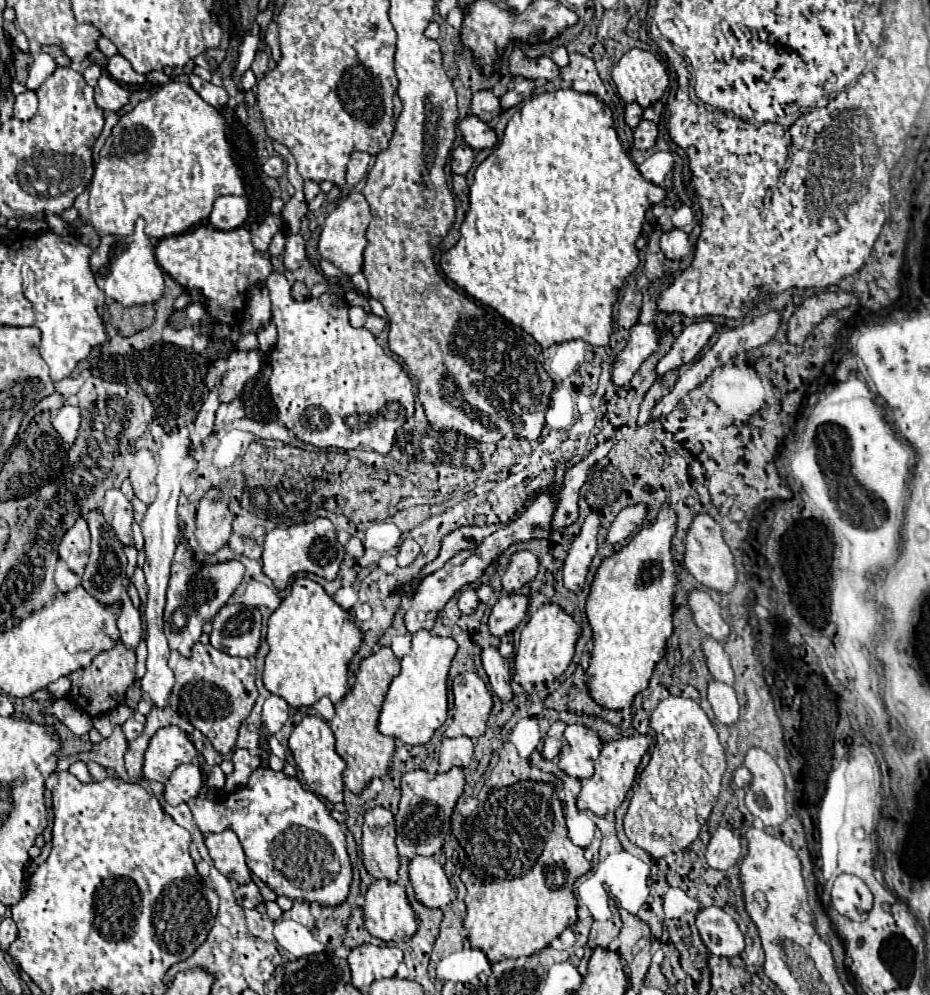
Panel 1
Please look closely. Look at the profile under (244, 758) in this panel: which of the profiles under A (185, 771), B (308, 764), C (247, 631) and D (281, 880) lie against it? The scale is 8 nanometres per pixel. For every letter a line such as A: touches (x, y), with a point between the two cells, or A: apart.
A: apart
B: apart
C: apart
D: touches (244, 783)

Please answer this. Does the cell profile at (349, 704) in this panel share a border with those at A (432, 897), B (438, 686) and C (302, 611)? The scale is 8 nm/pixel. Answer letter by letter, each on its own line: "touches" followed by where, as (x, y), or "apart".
A: apart
B: touches (382, 703)
C: touches (346, 692)

